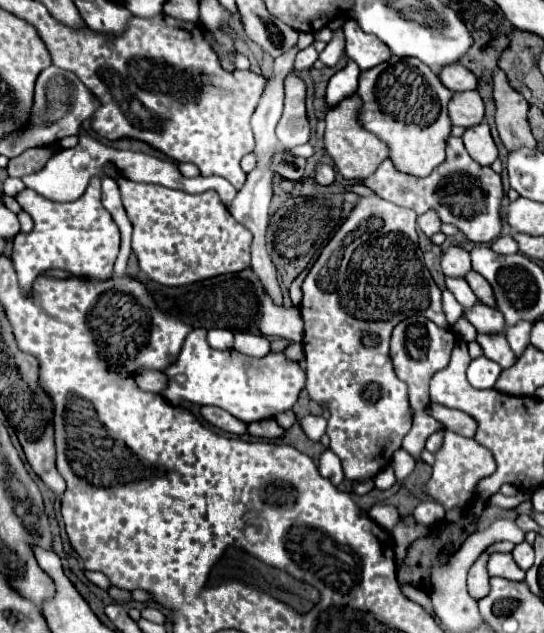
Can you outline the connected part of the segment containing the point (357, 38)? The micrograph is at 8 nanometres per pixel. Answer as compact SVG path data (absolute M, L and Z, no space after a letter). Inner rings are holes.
M346 20L344 36L346 36L346 56L352 62L356 62L362 72L390 60L392 56L386 44L382 44L376 36L358 30L358 24L354 24L354 20Z

